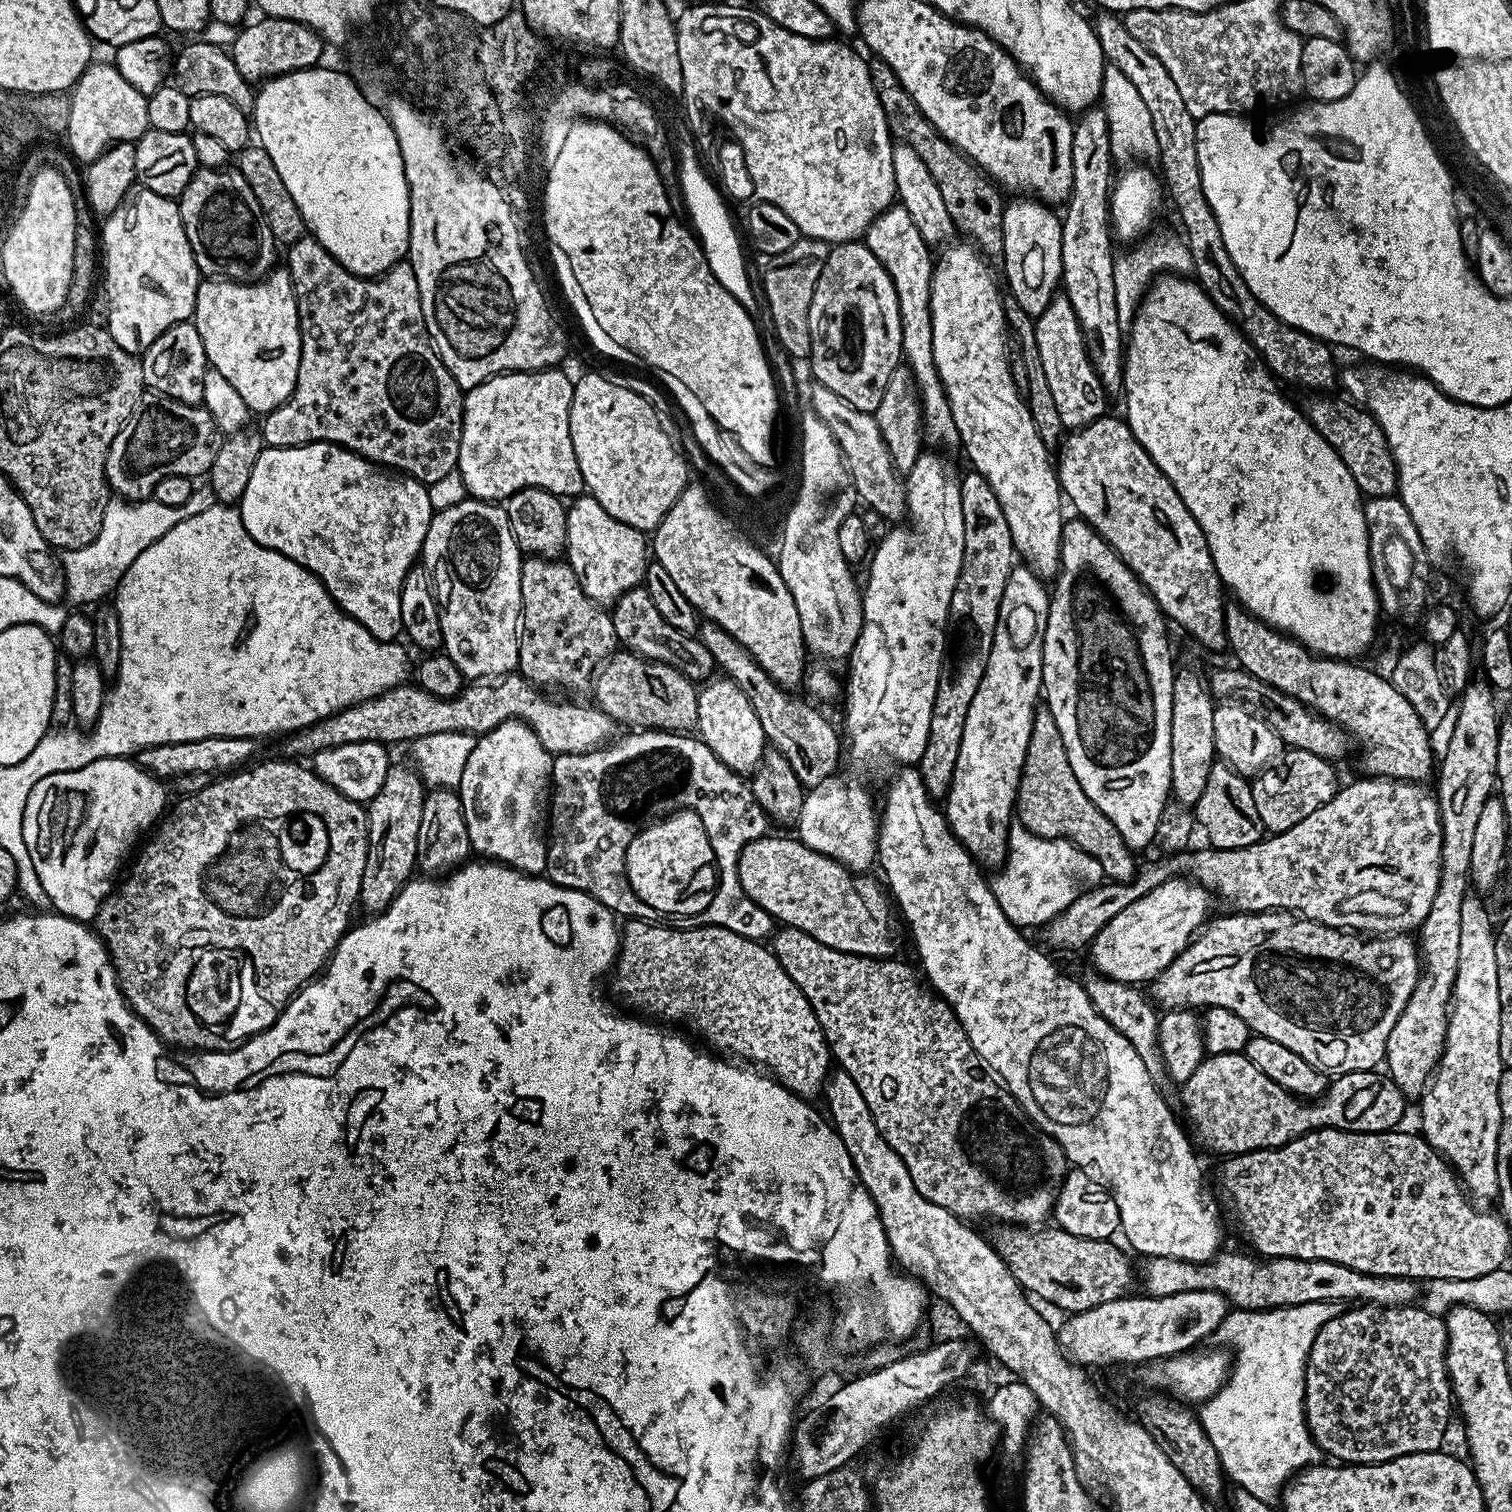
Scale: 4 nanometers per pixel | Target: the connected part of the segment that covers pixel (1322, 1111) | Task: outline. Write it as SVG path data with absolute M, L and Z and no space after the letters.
M1243 1052L1205 1055L1194 1074L1183 1081L1181 1088L1184 1089L1180 1092L1180 1104L1192 1123L1191 1135L1195 1143L1212 1152L1224 1152L1225 1157L1236 1156L1240 1152L1257 1152L1263 1148L1280 1148L1318 1128L1337 1128L1347 1132L1390 1132L1401 1127L1400 1119L1404 1116L1406 1104L1405 1096L1400 1093L1392 1077L1380 1070L1337 1076L1324 1093L1315 1098L1292 1096L1278 1086L1278 1082L1270 1082L1270 1078L1266 1078L1266 1074L1262 1074L1254 1062L1247 1060Z

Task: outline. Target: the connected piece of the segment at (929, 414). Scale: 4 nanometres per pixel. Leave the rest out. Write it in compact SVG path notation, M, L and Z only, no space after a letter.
M899 202L893 203L892 207L878 214L874 222L870 222L870 226L864 231L862 242L870 250L870 254L874 254L878 262L882 262L886 274L890 274L890 282L894 282L894 294L898 294L898 314L902 320L900 351L903 363L916 379L916 391L920 393L920 411L924 417L924 434L927 443L932 446L959 445L960 435L954 426L954 414L950 410L946 390L934 366L934 338L930 310L933 251L925 243L922 234L918 234L918 226L914 226L910 214L906 214L906 210Z

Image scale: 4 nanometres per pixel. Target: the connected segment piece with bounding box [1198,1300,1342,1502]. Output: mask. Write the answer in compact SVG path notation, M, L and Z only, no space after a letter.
M1327 1300L1326 1302L1306 1302L1298 1306L1290 1306L1289 1308L1269 1308L1258 1312L1245 1312L1243 1310L1229 1311L1228 1317L1220 1323L1220 1327L1216 1329L1215 1339L1220 1339L1221 1345L1227 1346L1234 1353L1234 1359L1230 1364L1228 1379L1216 1391L1209 1400L1203 1401L1198 1408L1198 1419L1204 1433L1210 1438L1210 1442L1214 1446L1214 1450L1218 1450L1218 1458L1220 1466L1224 1470L1224 1475L1229 1481L1233 1480L1236 1488L1244 1488L1250 1494L1254 1494L1254 1498L1262 1498L1263 1500L1272 1502L1281 1495L1282 1489L1287 1485L1288 1481L1296 1475L1297 1472L1317 1463L1318 1449L1312 1440L1312 1435L1308 1433L1308 1423L1304 1421L1304 1365L1308 1363L1308 1351L1311 1348L1312 1339L1316 1336L1316 1330L1323 1326L1328 1320L1340 1315L1342 1311L1341 1301Z

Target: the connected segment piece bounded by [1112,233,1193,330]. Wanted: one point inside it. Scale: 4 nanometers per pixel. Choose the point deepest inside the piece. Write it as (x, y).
(1135, 270)

